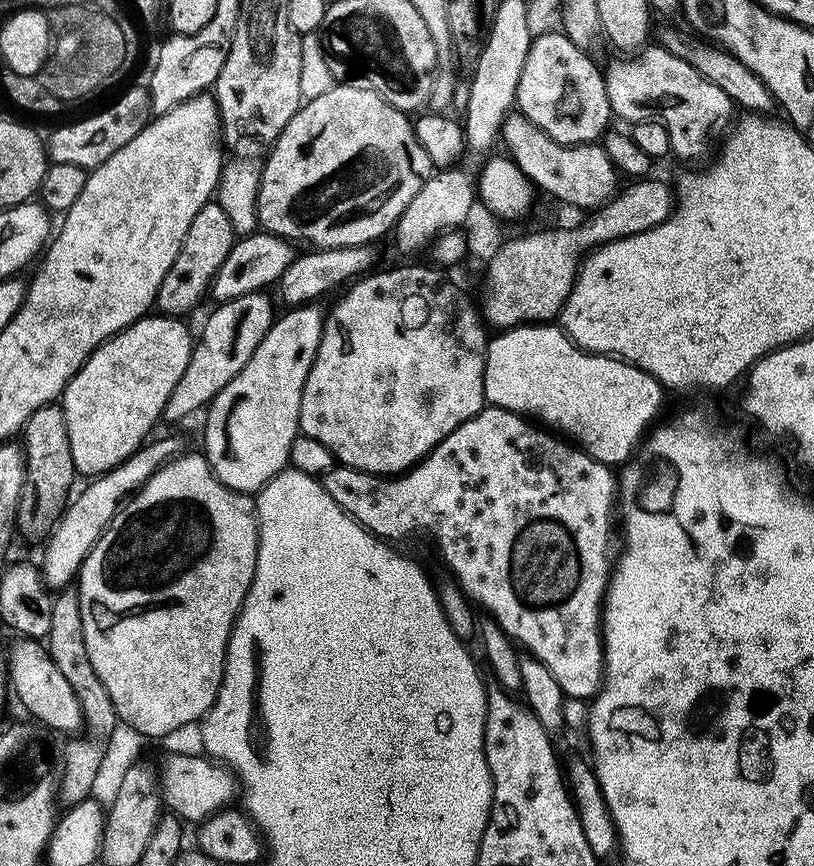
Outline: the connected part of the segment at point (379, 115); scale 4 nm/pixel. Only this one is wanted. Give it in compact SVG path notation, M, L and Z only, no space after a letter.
M352 82L341 83L330 94L307 101L269 152L268 165L262 168L260 197L256 199L259 227L296 246L313 244L316 250L375 245L375 240L395 229L410 202L422 194L434 175L430 154L416 137L416 125L409 113L399 112L371 88Z

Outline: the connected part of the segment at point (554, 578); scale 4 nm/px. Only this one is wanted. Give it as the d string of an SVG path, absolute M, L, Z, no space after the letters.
M488 406L473 420L458 426L458 430L454 430L454 434L450 434L450 438L446 438L446 442L439 444L421 464L416 465L407 474L401 474L395 478L385 478L371 476L369 472L359 472L353 468L337 466L331 468L322 477L322 483L326 494L330 494L330 498L334 498L334 502L338 502L338 506L342 506L342 510L350 513L367 532L374 533L380 540L400 546L403 540L418 535L420 531L429 532L436 539L437 546L440 547L440 556L444 559L445 566L452 571L451 579L460 585L461 590L465 592L473 605L480 610L485 608L488 611L485 613L491 619L496 620L498 626L502 626L502 630L510 639L516 641L527 655L542 662L542 666L546 666L546 670L550 670L550 674L554 674L554 678L565 697L572 699L573 696L576 700L588 702L595 698L600 689L604 687L606 665L604 662L602 621L604 619L604 602L608 595L608 586L612 583L614 571L612 511L615 508L617 511L618 508L618 480L616 484L616 476L612 472L615 471L609 465L598 463L583 448L553 434L551 431L541 430L535 423L529 422L517 412Z

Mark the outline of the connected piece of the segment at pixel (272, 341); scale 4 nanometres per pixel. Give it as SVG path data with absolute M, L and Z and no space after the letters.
M320 306L293 307L285 311L276 323L272 325L270 334L258 346L245 370L238 378L218 394L206 409L208 421L204 424L204 449L214 475L226 487L235 492L259 494L263 492L270 481L289 467L292 459L292 447L296 437L301 435L300 415L302 414L302 394L306 382L310 378L310 370L314 370L318 350L324 337L325 309Z

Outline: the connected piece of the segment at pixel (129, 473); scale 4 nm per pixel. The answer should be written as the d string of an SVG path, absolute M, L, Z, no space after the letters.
M153 439L114 470L95 477L89 483L92 485L72 505L69 503L63 509L62 515L57 519L46 540L48 549L44 552L42 571L44 582L49 589L68 590L73 587L80 571L84 569L84 563L91 554L92 547L106 534L106 530L114 522L114 518L120 513L126 501L135 496L146 482L150 482L150 478L154 478L154 474L158 474L158 470L169 460L177 459L185 451L184 444L180 440L155 440Z

